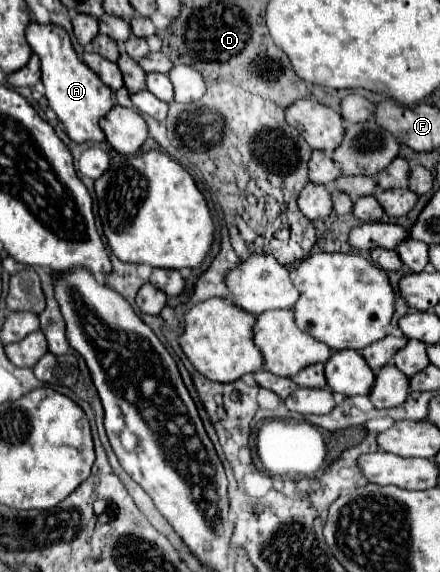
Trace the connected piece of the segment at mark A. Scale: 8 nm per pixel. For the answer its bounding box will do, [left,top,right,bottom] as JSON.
[27,22,115,144]

